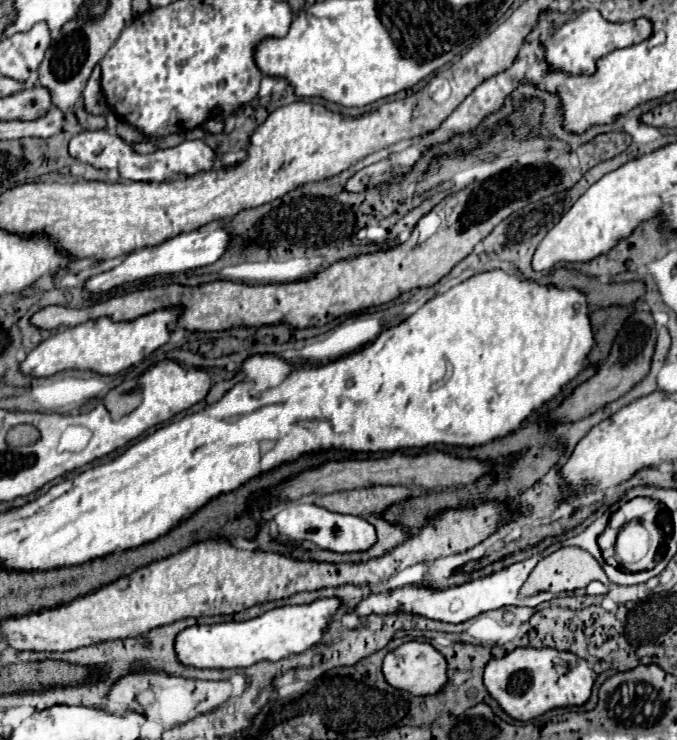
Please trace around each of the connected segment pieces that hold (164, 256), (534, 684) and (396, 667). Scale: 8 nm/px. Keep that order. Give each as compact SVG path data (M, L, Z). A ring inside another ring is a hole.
M208 226L208 228L200 228L194 232L186 232L186 234L178 234L166 242L162 242L160 246L152 246L152 248L142 248L136 250L132 254L128 254L124 258L124 262L112 270L106 270L102 274L92 276L86 282L86 290L90 292L108 292L114 286L120 286L124 282L134 282L134 280L142 280L146 276L154 276L154 274L176 274L176 272L184 272L184 270L192 270L192 268L200 268L200 266L208 266L214 264L220 256L224 256L224 252L230 248L232 242L232 232L224 226Z
M516 648L502 658L492 658L484 670L484 686L500 708L514 720L532 720L552 708L582 706L592 692L594 672L586 660L556 648Z
M406 642L406 644L398 646L396 650L388 652L382 662L382 672L390 686L396 686L398 690L408 690L414 696L434 694L448 680L444 656L440 652L436 652L428 642Z

